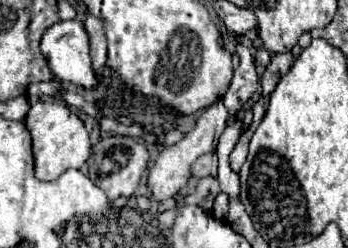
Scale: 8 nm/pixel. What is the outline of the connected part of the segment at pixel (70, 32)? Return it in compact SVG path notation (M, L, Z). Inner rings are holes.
M69 20L69 22L57 22L53 24L43 40L41 40L41 52L49 62L51 72L63 80L63 82L71 82L83 90L93 90L99 84L97 74L91 68L91 56L89 56L89 36L85 32L85 26L81 20Z

